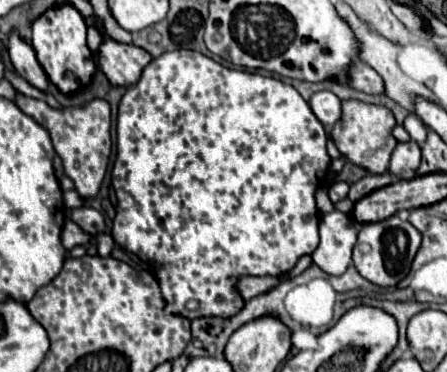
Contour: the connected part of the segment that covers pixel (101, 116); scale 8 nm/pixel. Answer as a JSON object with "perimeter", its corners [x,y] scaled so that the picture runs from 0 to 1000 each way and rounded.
{"perimeter":[[[38,255],[38,288],[65,315],[74,315],[92,341],[110,352],[114,384],[128,406],[128,417],[141,433],[145,470],[168,492],[172,519],[186,535],[204,535],[217,524],[221,497],[230,487],[230,470],[239,460],[244,417],[248,417],[248,309],[239,272],[208,266],[195,288],[159,288],[145,298],[114,293],[101,272],[78,272],[56,255]]]}

